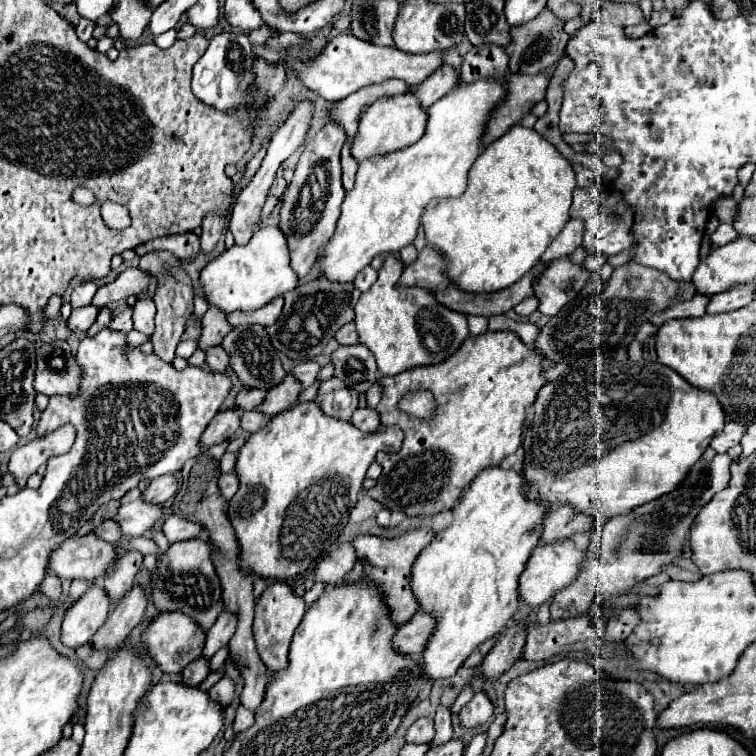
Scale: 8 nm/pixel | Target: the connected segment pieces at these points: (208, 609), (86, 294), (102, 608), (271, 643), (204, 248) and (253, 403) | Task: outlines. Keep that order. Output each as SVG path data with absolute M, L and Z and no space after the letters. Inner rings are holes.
M190 539L170 545L166 555L158 561L158 575L154 577L154 589L150 593L150 599L154 601L156 609L182 611L198 621L204 629L210 629L216 617L224 611L220 577L212 561L212 543L202 539Z
M86 281L86 283L82 283L82 285L76 285L76 287L72 289L72 299L70 299L72 307L76 309L76 307L90 305L92 297L96 295L96 289L98 289L98 287L96 287L94 281Z
M94 583L66 613L62 623L62 643L66 647L80 647L92 639L98 627L106 621L110 611L110 597Z
M284 581L270 583L262 597L256 601L256 617L254 617L254 641L260 659L264 661L266 669L270 673L278 673L288 667L288 651L292 643L292 635L296 627L300 625L306 611L306 603L302 597L298 597Z
M210 213L206 215L206 219L202 221L202 235L200 235L200 251L202 253L210 253L214 251L220 235L222 235L222 229L224 229L224 223L226 223L226 213Z
M242 389L236 397L236 407L242 409L242 411L250 411L250 409L256 409L264 397L266 397L268 389Z

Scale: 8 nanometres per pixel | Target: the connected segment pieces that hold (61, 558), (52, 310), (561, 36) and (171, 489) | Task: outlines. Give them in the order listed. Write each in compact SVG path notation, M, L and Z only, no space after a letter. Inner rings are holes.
M96 533L72 537L50 557L48 569L60 579L82 579L94 583L106 573L106 567L116 559L112 543L106 543Z
M50 297L48 305L46 305L46 309L44 309L44 315L46 315L44 323L56 319L56 317L60 315L60 307L62 307L62 299L60 299L60 297Z
M548 7L542 9L542 13L538 17L534 17L530 23L512 27L510 35L514 39L510 43L510 47L506 47L506 53L510 57L510 71L526 73L526 75L534 75L538 71L544 71L550 65L554 65L564 55L566 43L570 39L568 33L564 31L564 21L560 17L556 17Z
M162 475L156 477L154 481L150 481L144 499L150 503L166 503L168 499L172 499L178 493L178 477L176 475Z

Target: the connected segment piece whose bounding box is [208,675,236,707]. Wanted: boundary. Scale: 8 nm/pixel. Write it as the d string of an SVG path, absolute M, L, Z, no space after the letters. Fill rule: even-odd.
M224 675L208 693L210 693L210 697L216 699L222 707L226 707L226 705L230 705L230 701L232 701L232 697L234 697L234 689L236 689L236 683L234 683L230 677Z

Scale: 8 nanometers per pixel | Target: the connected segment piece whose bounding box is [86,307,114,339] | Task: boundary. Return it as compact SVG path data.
M104 307L104 309L100 311L100 315L98 315L96 323L90 327L90 331L86 331L86 337L90 337L90 339L92 339L98 331L102 331L104 327L108 327L108 325L110 325L110 321L112 321L112 317L114 317L112 309L110 309L110 307Z

